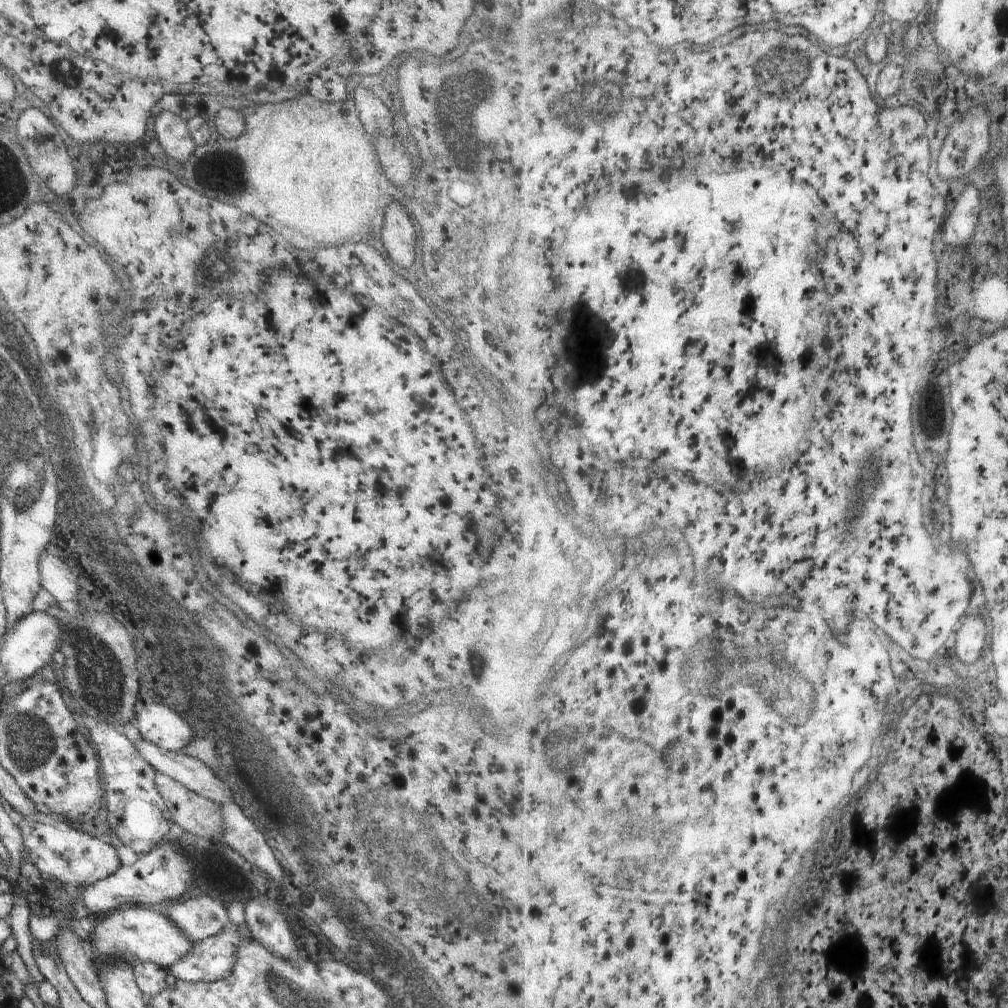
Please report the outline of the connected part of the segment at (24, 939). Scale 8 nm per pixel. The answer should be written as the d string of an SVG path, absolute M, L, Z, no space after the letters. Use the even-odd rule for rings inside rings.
M14 893L14 906L12 906L12 910L10 910L8 920L12 933L17 941L16 951L20 954L24 965L26 965L26 969L32 975L33 981L39 983L43 982L45 978L42 976L38 966L36 966L36 961L32 954L33 937L29 930L29 917L31 914L32 912L26 897Z

